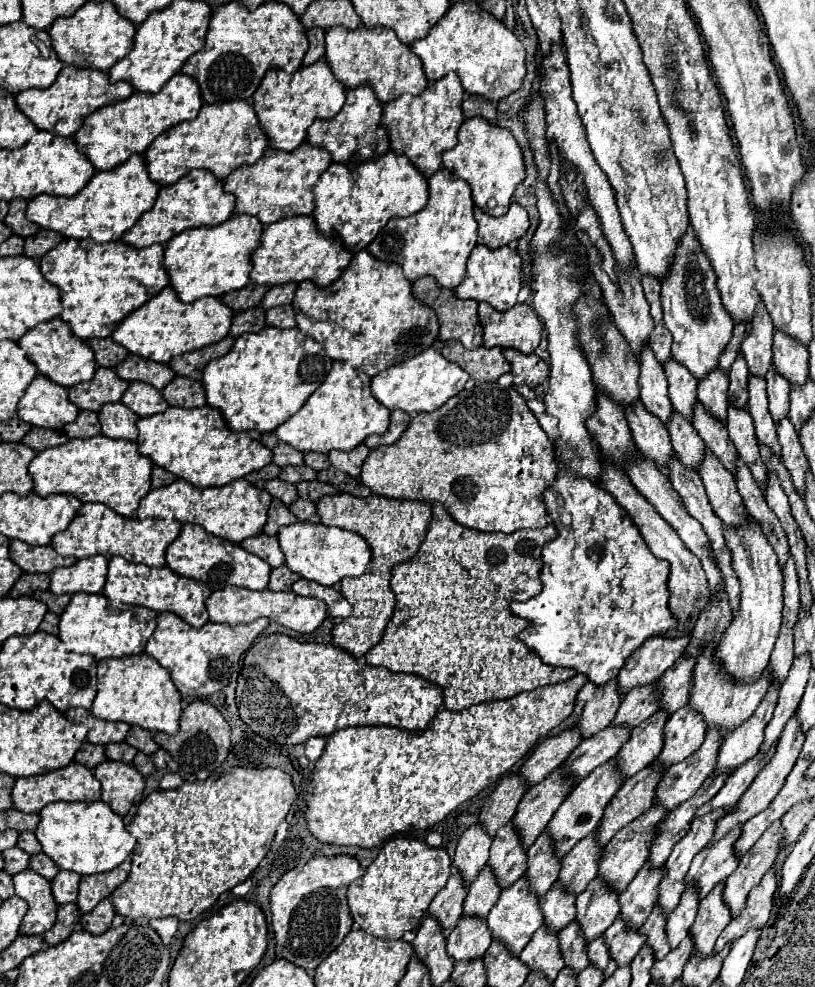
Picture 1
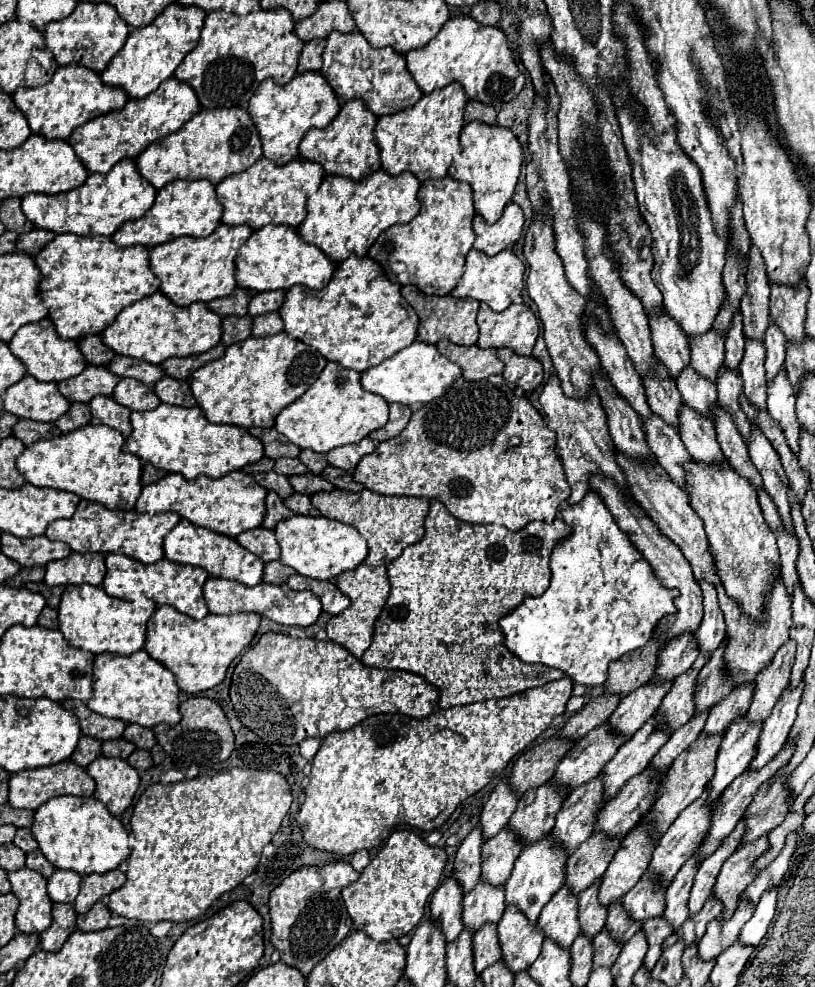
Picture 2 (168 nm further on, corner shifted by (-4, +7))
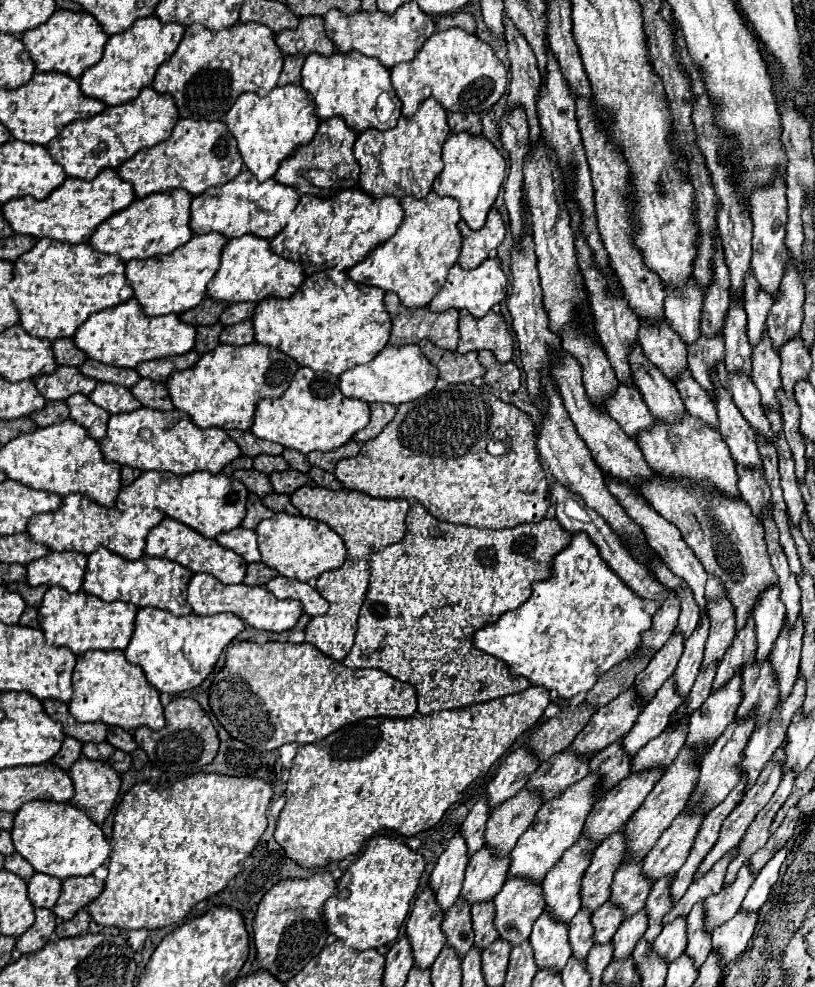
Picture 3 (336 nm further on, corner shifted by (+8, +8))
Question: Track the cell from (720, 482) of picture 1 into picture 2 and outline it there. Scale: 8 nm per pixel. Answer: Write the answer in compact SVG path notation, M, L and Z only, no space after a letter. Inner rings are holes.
M684 405L680 411L680 437L694 457L694 461L700 461L704 465L722 465L726 461L718 441L716 441L716 429L714 423L702 417L700 413L692 411Z

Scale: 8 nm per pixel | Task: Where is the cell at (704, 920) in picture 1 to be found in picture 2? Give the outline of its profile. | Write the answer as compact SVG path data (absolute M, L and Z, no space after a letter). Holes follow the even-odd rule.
M758 837L758 841L752 841L752 845L744 845L744 849L740 849L740 853L732 853L724 861L720 875L716 877L716 885L712 889L712 895L718 901L722 901L722 905L724 905L722 923L736 911L740 893L754 881L756 871L752 869L752 863L766 849L768 849L766 837Z

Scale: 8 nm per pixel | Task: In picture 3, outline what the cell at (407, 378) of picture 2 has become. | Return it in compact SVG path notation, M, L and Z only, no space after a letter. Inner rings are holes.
M386 346L380 350L380 354L370 360L368 364L354 366L340 374L340 392L346 398L358 398L364 402L388 402L388 404L404 404L412 402L424 394L428 394L438 380L436 368L424 360L424 354L418 346Z

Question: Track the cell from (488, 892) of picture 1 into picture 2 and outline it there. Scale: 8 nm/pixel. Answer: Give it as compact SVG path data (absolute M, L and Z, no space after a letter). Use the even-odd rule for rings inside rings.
M508 829L500 831L496 837L488 839L482 845L482 873L480 879L494 885L502 887L512 871L512 865L516 857L520 855L520 845L512 841L512 833Z

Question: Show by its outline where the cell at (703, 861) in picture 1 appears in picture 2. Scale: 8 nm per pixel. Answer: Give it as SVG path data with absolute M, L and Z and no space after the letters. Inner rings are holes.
M784 777L780 781L768 779L760 787L760 793L756 793L742 817L746 829L740 847L756 841L760 835L766 835L770 829L774 829L780 823L780 819L786 817L790 805L792 795L788 795L788 789L784 789Z

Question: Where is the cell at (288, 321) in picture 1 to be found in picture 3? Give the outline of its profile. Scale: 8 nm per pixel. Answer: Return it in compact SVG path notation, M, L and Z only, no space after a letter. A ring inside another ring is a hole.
M244 320L240 324L232 324L226 326L224 332L220 334L220 342L222 344L232 344L232 346L244 346L254 342L254 328L250 320Z

